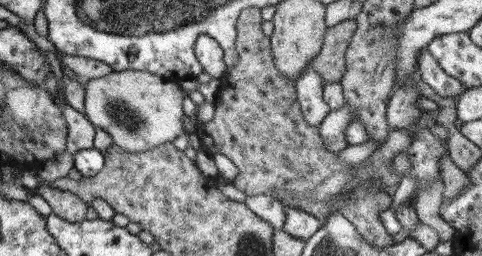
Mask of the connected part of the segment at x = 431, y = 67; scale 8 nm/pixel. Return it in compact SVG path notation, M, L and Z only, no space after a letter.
M428 46L420 49L418 58L418 73L424 83L428 84L441 98L457 97L463 93L463 85L459 79L451 77L433 57Z

